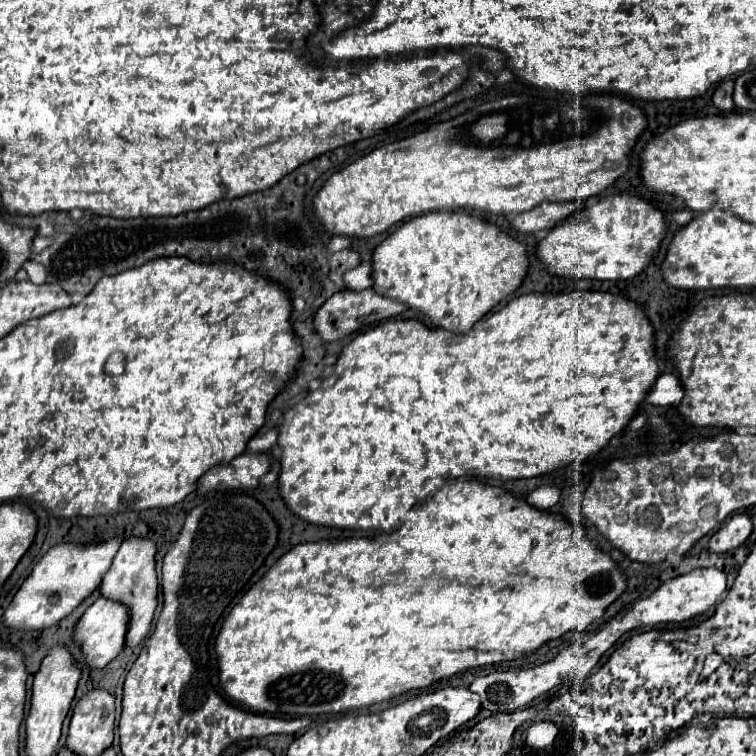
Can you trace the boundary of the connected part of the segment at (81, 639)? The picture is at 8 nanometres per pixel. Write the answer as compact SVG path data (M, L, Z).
M103 596L97 598L81 616L77 628L75 628L75 640L81 646L81 652L85 656L85 662L93 668L103 668L111 660L117 658L117 654L125 646L125 624L129 624L129 612L121 608L121 604L113 604L113 600L105 600Z

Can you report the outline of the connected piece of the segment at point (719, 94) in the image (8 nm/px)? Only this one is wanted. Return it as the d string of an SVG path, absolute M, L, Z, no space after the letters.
M723 80L723 82L717 86L715 94L713 94L713 104L715 104L715 108L719 108L719 110L723 110L723 112L735 110L735 104L733 104L733 100L731 100L731 94L733 94L733 80Z

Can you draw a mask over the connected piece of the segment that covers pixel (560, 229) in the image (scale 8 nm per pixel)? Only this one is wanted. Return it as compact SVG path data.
M611 194L597 204L571 214L537 246L543 266L569 279L629 280L639 276L659 252L667 236L667 218L653 204L633 194Z

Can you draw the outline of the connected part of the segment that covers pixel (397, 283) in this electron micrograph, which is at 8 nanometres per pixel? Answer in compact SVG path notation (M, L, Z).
M427 212L405 224L401 224L391 236L387 236L373 250L373 290L381 296L409 304L413 310L427 314L435 326L465 332L477 324L493 306L513 294L529 270L529 258L525 244L503 232L491 222L459 212Z

